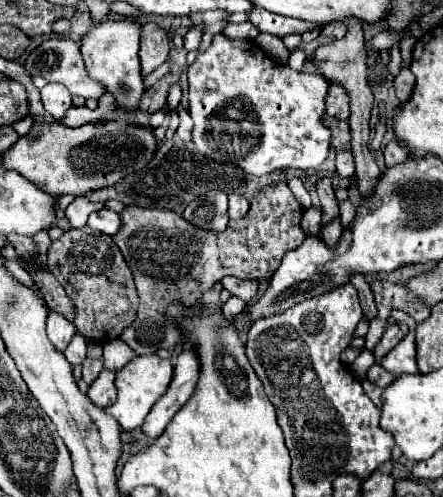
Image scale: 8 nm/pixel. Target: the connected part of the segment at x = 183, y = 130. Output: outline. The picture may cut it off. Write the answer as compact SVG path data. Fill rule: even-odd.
M178 104L178 118L180 118L180 126L176 130L176 136L185 143L190 144L192 142L192 126L194 124L192 124L192 118L190 118L188 110L182 104Z

